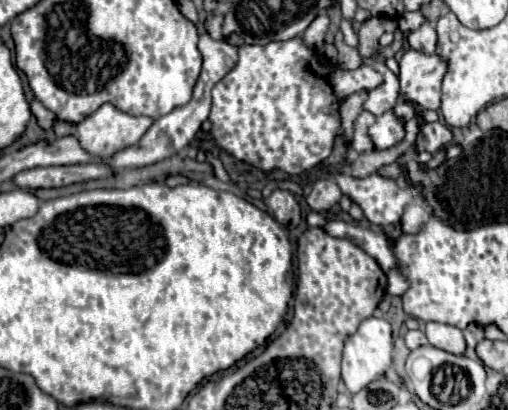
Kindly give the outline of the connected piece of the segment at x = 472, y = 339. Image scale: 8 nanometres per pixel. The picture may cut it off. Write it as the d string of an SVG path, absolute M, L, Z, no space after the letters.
M469 324L464 330L466 345L469 348L475 349L478 343L484 338L483 327L477 324Z

